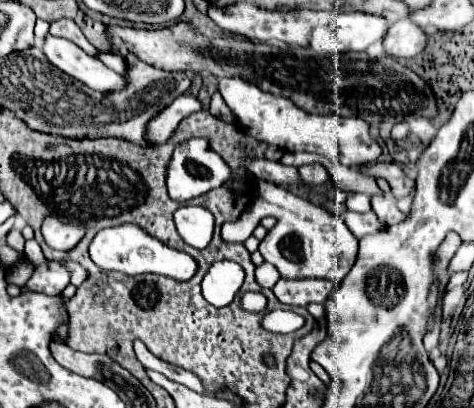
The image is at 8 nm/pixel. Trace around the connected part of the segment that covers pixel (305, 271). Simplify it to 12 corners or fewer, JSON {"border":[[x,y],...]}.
{"border":[[289,194],[259,244],[283,278],[339,284],[357,258],[341,216]]}

